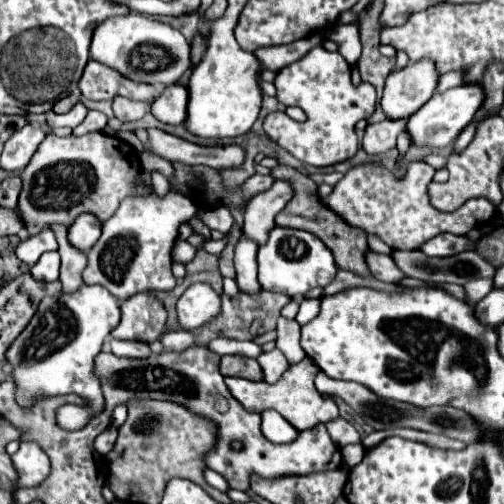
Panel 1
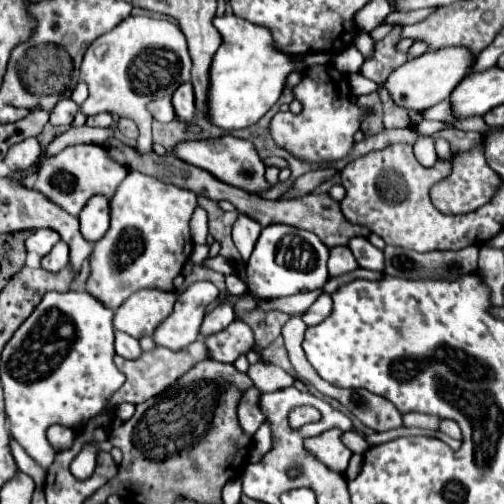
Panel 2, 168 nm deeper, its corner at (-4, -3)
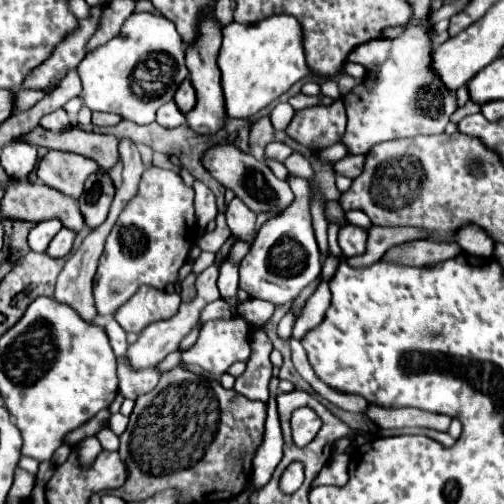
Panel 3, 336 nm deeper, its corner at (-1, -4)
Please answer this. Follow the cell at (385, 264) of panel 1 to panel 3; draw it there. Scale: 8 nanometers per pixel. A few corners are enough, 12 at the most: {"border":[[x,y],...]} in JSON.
{"border":[[345,224],[339,246],[345,258],[365,252],[367,230]]}

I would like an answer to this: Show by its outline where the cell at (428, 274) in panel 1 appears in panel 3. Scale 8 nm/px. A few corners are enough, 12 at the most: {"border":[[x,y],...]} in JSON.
{"border":[[417,240],[393,246],[387,260],[435,264],[457,256],[457,244]]}

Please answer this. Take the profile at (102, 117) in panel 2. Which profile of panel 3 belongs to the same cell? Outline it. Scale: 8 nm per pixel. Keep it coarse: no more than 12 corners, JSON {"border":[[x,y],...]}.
{"border":[[93,112],[95,126],[115,126],[123,118],[117,114]]}

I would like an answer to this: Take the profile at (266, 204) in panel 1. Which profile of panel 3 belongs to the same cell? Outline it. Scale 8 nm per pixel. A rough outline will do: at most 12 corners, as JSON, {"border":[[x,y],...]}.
{"border":[[345,156],[333,170],[347,178],[363,172],[365,156]]}

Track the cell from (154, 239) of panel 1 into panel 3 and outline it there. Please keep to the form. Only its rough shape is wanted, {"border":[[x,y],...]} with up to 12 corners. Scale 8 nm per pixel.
{"border":[[149,166],[93,280],[101,316],[177,282],[193,188]]}

